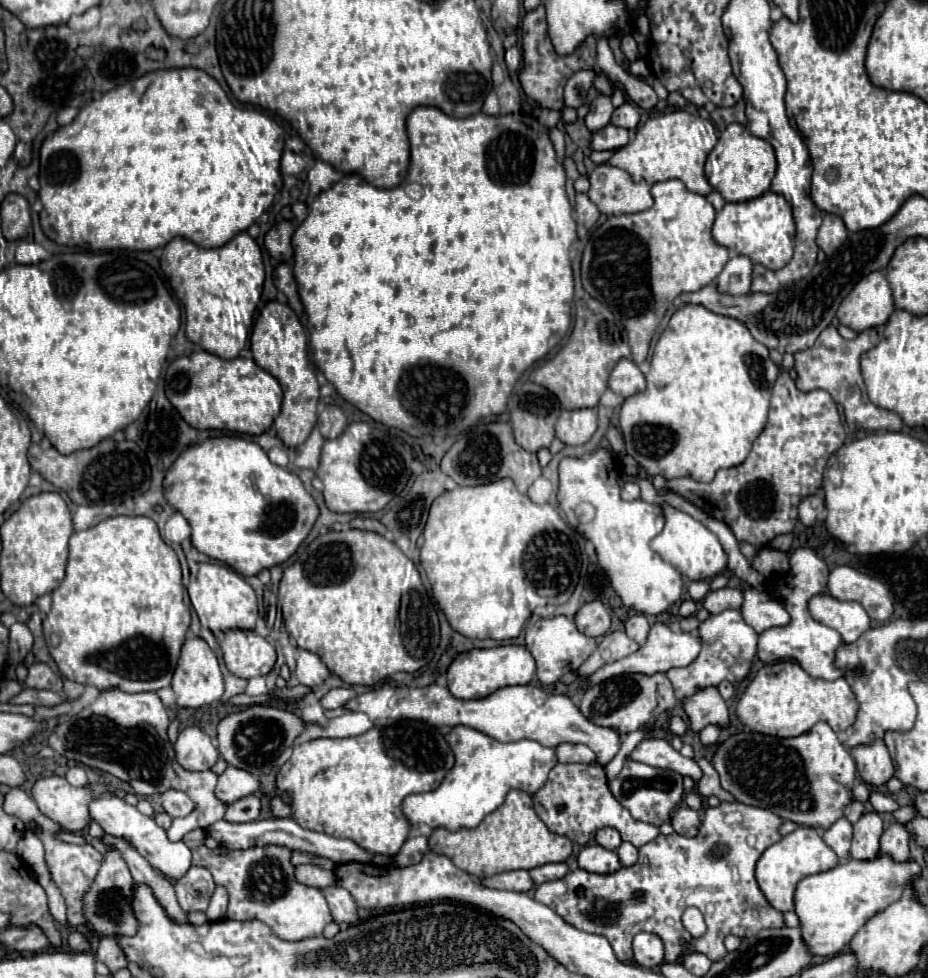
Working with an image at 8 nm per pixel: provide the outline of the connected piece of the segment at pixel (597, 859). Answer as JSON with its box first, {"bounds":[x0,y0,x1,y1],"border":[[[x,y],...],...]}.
{"bounds":[577,844,621,874],"border":[[[599,844],[585,846],[577,858],[579,868],[595,874],[611,874],[621,868],[621,862],[613,850],[607,850]]]}

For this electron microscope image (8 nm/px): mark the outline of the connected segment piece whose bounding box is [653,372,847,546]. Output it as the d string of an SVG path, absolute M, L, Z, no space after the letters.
M781 372L773 386L767 426L755 438L745 462L719 470L709 484L695 482L693 478L665 480L663 476L655 476L653 486L665 486L709 516L723 520L737 540L763 546L777 536L773 526L789 526L789 532L793 530L799 502L809 498L809 494L819 494L825 464L829 456L843 446L845 436L847 432L841 426L841 416L833 398L825 390L801 392L791 376Z

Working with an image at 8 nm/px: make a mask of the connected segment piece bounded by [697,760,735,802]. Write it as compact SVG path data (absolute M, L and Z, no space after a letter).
M699 760L699 766L703 770L703 778L697 782L697 790L701 796L717 796L721 802L733 802L733 794L729 794L727 790L721 788L719 784L719 774L717 770L707 762L707 760Z

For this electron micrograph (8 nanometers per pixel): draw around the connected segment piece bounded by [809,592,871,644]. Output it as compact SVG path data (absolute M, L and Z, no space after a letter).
M827 592L809 600L809 612L817 622L837 630L847 644L855 642L871 626L871 618L859 602L843 602Z

